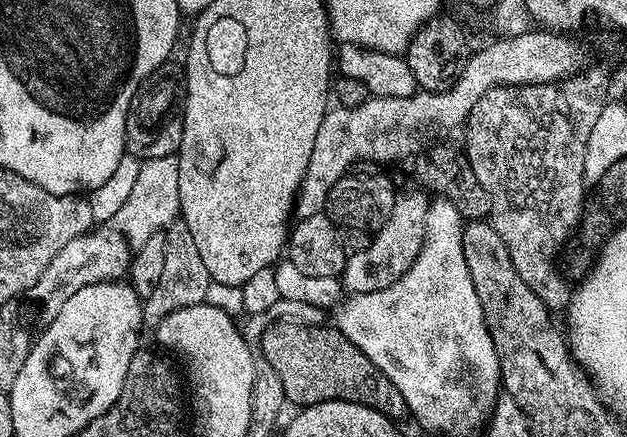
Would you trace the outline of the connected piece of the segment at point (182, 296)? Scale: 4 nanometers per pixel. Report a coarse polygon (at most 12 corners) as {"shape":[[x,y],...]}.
{"shape":[[171,221],[154,293],[142,321],[160,325],[182,307],[205,304],[210,282],[194,235]]}

